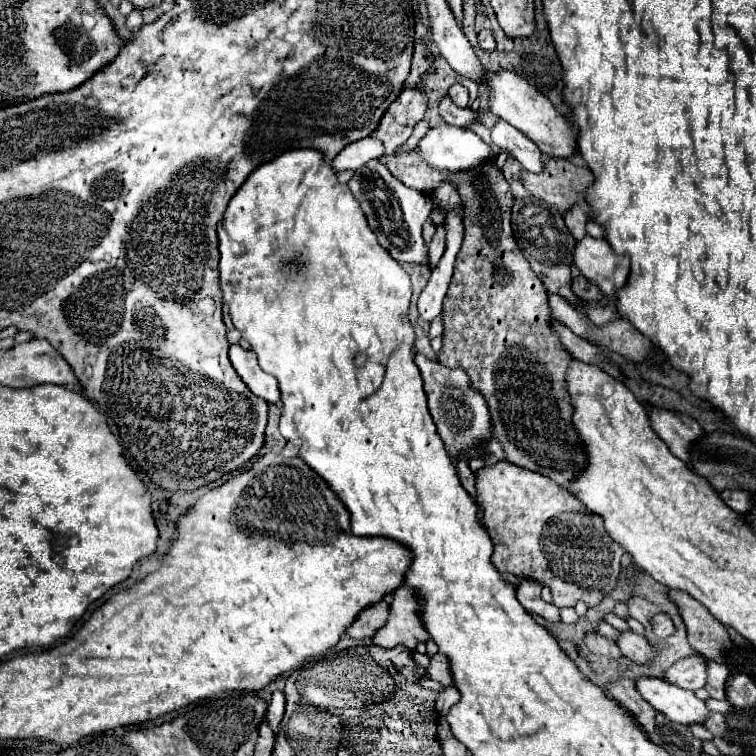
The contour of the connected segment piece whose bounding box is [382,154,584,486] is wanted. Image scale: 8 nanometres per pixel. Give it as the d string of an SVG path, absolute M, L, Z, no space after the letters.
M416 154L382 156L382 164L406 186L416 188L422 194L432 196L434 190L444 182L450 182L458 190L464 208L464 242L456 258L448 294L444 298L444 312L441 312L444 324L443 346L437 360L448 368L462 368L470 378L472 390L480 392L486 398L492 418L492 438L502 444L508 462L530 472L538 472L558 482L560 486L566 486L568 480L572 480L572 476L576 476L576 472L584 468L580 438L570 424L572 406L568 404L564 378L570 364L570 354L564 350L560 340L556 340L552 328L548 328L548 316L552 316L552 312L542 280L532 272L520 248L516 248L510 226L514 196L500 168L494 162L484 162L472 170L458 172L426 170L426 164L420 164L420 160L416 160Z

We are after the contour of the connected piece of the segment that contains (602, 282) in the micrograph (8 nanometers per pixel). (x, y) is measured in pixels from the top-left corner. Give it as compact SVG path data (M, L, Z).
M584 236L576 242L572 252L574 266L606 294L614 294L616 288L626 284L630 272L630 260L616 256L606 240Z

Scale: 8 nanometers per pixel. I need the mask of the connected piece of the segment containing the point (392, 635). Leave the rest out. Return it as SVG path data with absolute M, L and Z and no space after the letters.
M404 586L396 588L394 600L390 604L388 620L382 628L374 632L370 644L382 648L394 648L402 644L412 650L416 648L418 642L426 642L426 640L428 634L424 632L424 626L416 616L416 600L412 600L412 592L408 592L408 588Z

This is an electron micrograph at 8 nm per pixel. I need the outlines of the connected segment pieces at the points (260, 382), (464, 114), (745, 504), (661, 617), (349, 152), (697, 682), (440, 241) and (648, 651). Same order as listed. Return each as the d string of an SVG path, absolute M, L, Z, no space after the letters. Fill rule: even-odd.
M238 344L230 346L230 360L240 378L246 382L246 386L260 398L268 400L270 404L278 404L280 392L278 382L274 376L268 376L256 362L254 350L244 350Z
M444 96L444 98L440 100L438 112L440 112L440 116L442 116L448 124L468 126L468 124L472 124L472 122L478 122L476 112L472 112L470 108L458 108L456 104L452 104L450 96Z
M722 490L718 492L720 494L720 500L732 508L734 512L738 514L744 514L752 508L752 494L750 492L736 492L736 490Z
M656 614L656 616L652 616L650 624L652 624L652 630L654 630L654 634L656 634L658 638L668 638L668 636L674 632L674 624L672 624L672 620L670 620L666 614Z
M362 138L358 142L352 142L352 144L344 146L338 156L343 160L338 160L337 158L332 160L332 168L336 172L358 170L360 166L364 166L372 158L380 158L382 156L382 146L380 146L380 140L376 140L376 138ZM341 162L343 162L343 166Z
M688 656L684 660L678 660L664 672L664 680L686 690L704 688L704 680L706 680L704 660L706 660L704 656Z
M444 226L436 230L436 234L434 234L434 238L432 238L430 246L428 246L428 262L432 264L430 268L434 268L438 264L442 254L444 254Z
M632 630L620 632L616 644L618 644L618 648L622 650L624 656L628 656L630 660L634 660L638 664L646 664L652 658L652 648L650 648L648 640L644 636L632 632Z

